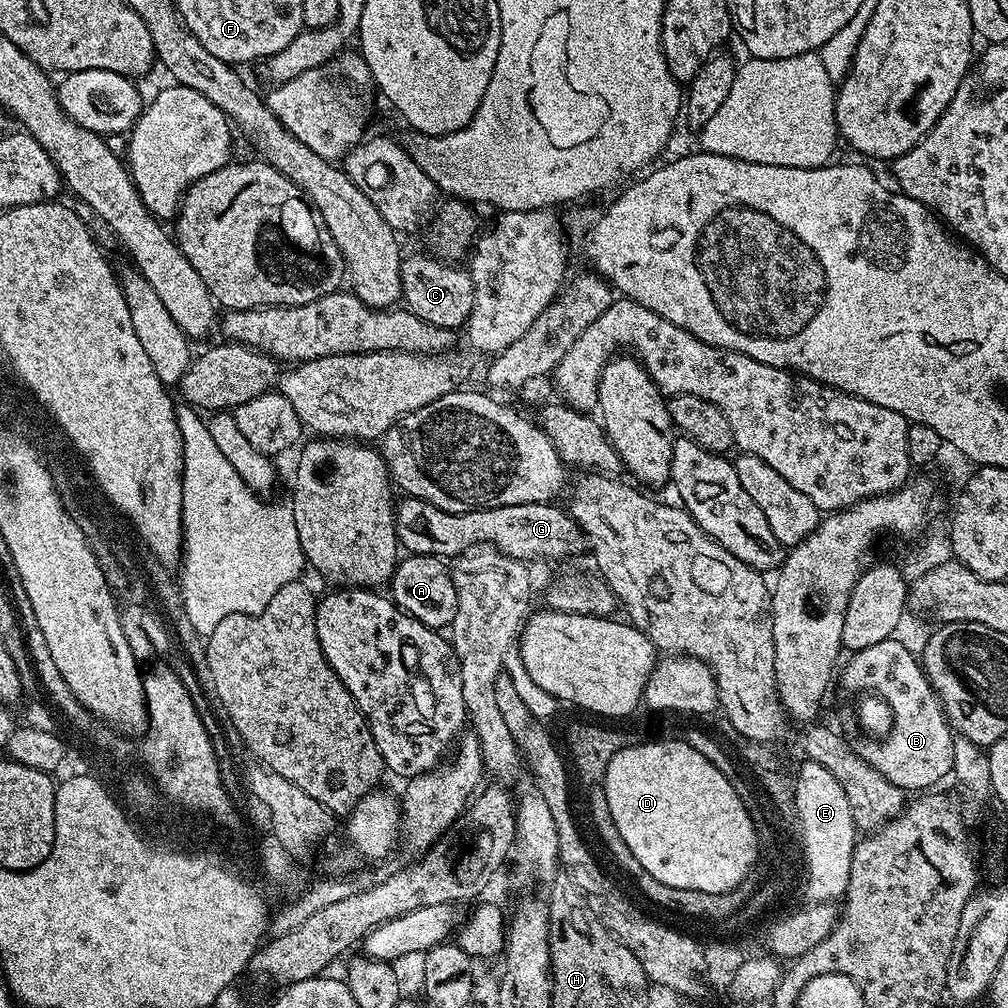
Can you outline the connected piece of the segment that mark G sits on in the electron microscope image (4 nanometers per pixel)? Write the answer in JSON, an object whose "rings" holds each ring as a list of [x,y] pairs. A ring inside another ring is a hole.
{"rings":[[[404,498],[401,501],[396,510],[396,538],[399,547],[408,554],[455,558],[481,546],[491,546],[515,560],[533,562],[568,560],[586,548],[584,532],[556,502],[530,502],[459,513],[436,508],[425,500]]]}

